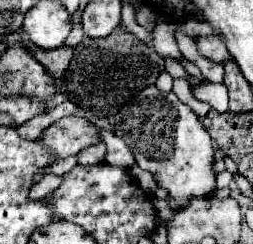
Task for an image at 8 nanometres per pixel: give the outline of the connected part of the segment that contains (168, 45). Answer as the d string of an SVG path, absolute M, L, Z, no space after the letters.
M160 19L158 27L152 31L152 43L160 57L174 57L174 59L182 57L182 53L176 47L176 41L174 41L174 27L176 27L174 21Z

